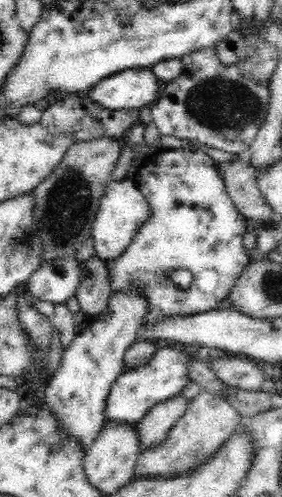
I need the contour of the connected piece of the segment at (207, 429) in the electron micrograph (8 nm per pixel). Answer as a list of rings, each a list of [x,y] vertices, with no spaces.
[[[202,390],[190,400],[185,415],[173,425],[164,445],[160,449],[142,453],[137,461],[137,471],[133,479],[139,476],[184,472],[205,463],[228,437],[241,427],[243,420],[237,409],[228,401]]]

